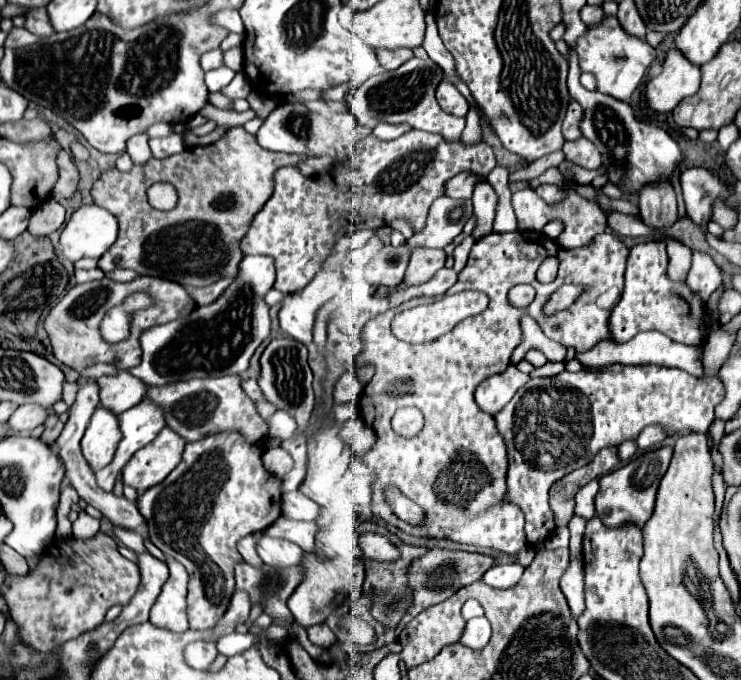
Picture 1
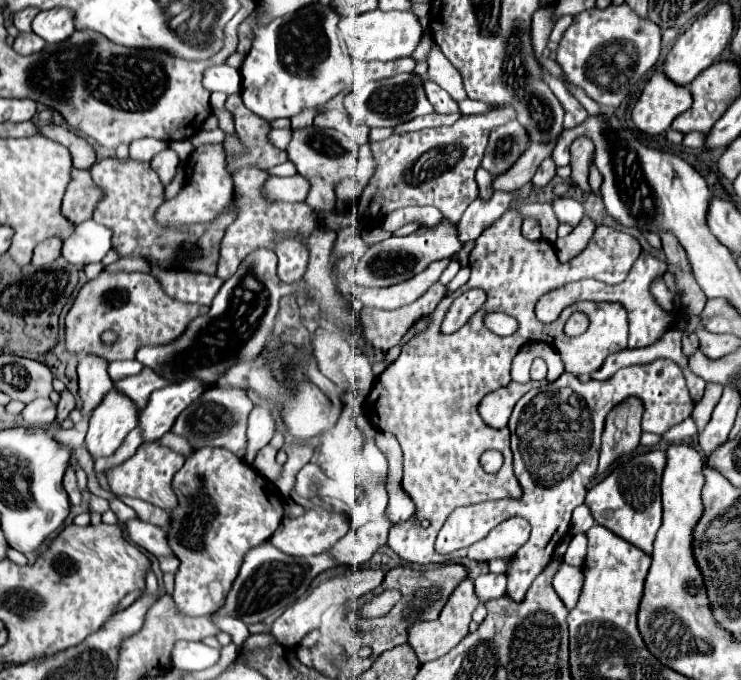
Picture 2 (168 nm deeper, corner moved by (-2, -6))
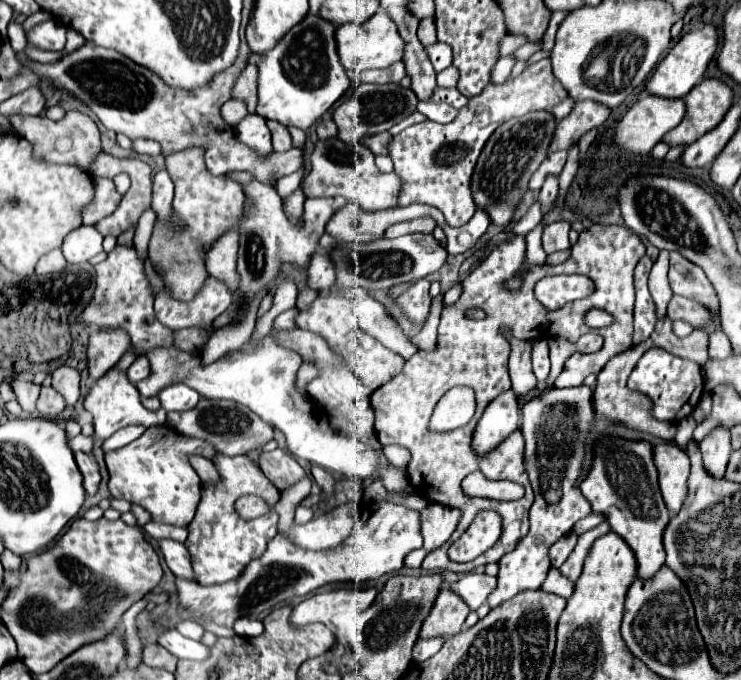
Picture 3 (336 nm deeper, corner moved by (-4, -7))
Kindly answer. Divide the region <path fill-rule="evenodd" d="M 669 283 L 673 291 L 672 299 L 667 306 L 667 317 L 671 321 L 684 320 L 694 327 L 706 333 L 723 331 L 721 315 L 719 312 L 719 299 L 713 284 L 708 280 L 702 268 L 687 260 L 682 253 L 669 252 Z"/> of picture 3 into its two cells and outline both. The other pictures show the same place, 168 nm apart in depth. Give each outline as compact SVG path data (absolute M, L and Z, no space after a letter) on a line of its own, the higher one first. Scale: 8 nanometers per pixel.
M669 252L669 283L673 295L685 296L703 304L711 317L698 329L706 333L723 331L719 312L719 299L713 284L708 280L702 268L687 260L682 253Z
M672 295L670 303L667 306L667 317L671 321L684 320L697 329L699 325L706 323L711 317L710 311L703 304L686 298L685 296Z

